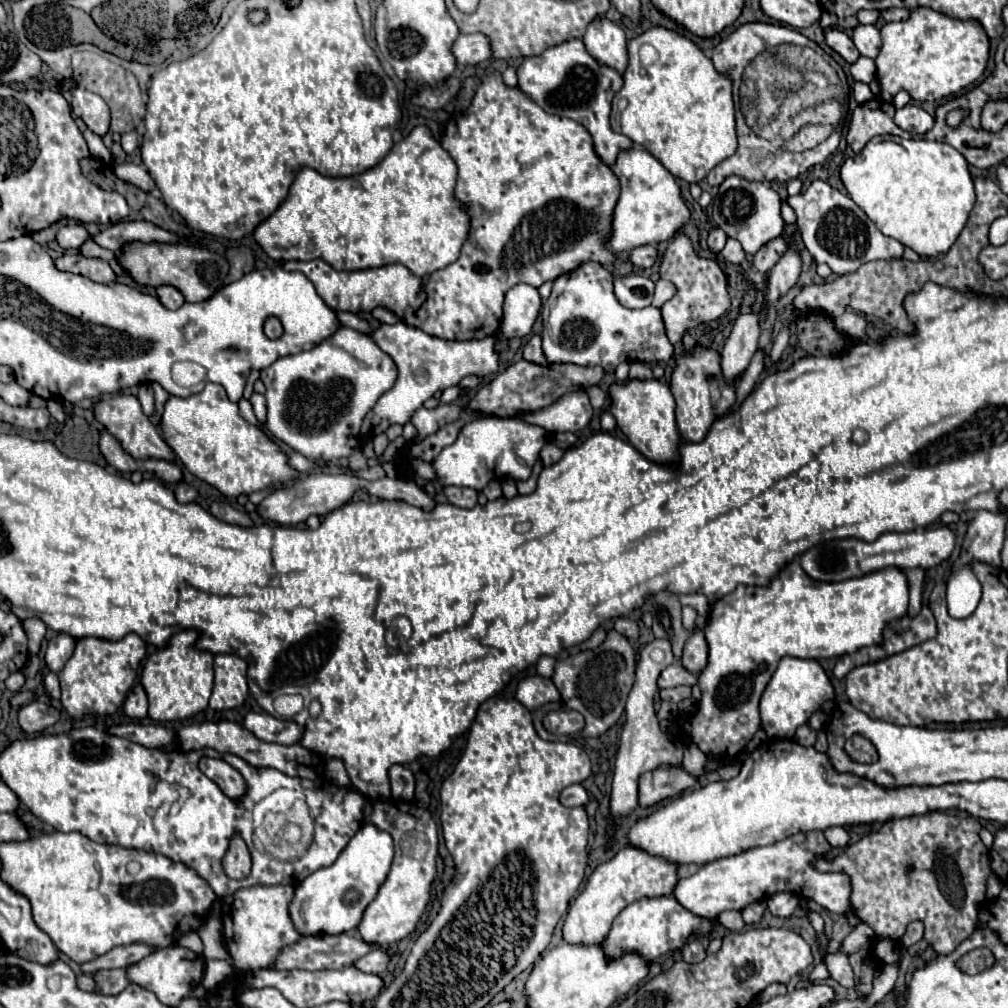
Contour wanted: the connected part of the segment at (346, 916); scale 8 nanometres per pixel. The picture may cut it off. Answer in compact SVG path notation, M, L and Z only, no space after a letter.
M364 824L332 866L312 872L302 884L296 886L288 908L296 932L302 936L336 936L354 932L362 920L362 912L374 900L380 884L386 880L392 858L392 836L372 824Z

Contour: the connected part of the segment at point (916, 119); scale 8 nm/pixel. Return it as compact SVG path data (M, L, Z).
M914 104L898 108L894 122L910 134L926 134L934 126L934 118L928 112L924 112L920 106L914 106Z

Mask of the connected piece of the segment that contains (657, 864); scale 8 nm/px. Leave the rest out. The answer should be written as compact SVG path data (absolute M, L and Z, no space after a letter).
M632 846L622 848L614 858L602 862L596 866L596 870L590 874L584 890L574 898L568 916L562 926L562 938L568 944L600 944L610 926L612 920L632 902L642 898L658 898L658 896L670 896L676 884L676 864L670 864L662 858L648 856L642 850L636 850Z

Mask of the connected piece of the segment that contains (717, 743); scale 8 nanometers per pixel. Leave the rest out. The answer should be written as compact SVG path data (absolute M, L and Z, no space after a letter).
M792 560L766 586L738 584L734 592L714 602L710 610L708 624L704 628L704 636L708 642L708 664L698 674L698 686L702 696L698 700L696 712L680 720L684 740L696 744L706 756L710 752L720 754L720 750L744 750L744 746L760 730L758 702L782 656L822 660L852 654L862 646L878 644L884 624L904 616L906 610L908 582L900 568L884 568L862 578L838 584L824 584L810 580L800 568L800 562Z

